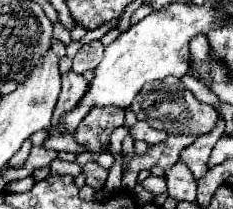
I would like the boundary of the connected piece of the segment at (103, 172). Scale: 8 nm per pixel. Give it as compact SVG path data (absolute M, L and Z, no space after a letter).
M89 161L89 163L83 165L83 175L87 177L87 185L91 185L95 189L101 189L105 185L107 173L109 171L105 167L101 167L99 163L93 163L93 161Z

